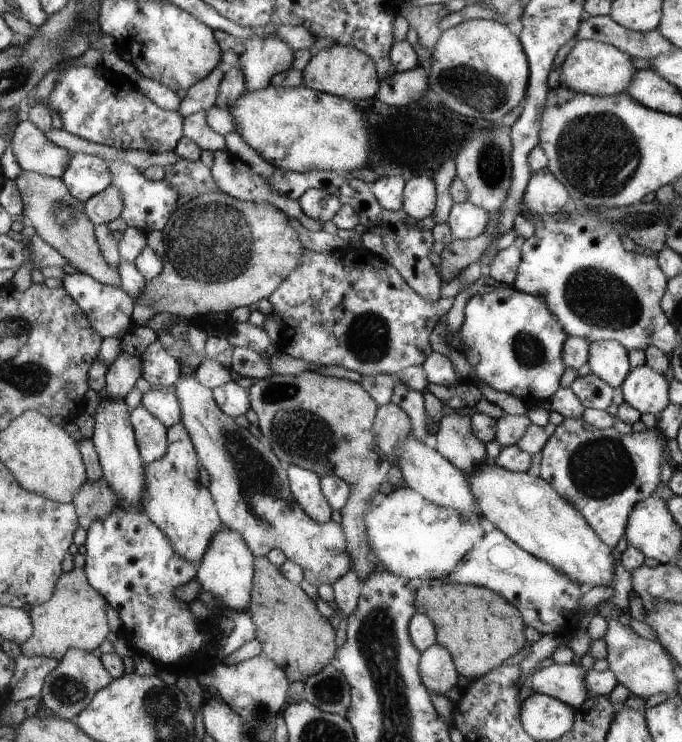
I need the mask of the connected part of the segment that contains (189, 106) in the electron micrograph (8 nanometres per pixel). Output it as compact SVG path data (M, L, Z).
M221 63L212 70L211 74L206 78L192 84L192 87L188 89L188 94L182 99L182 104L178 108L180 116L186 118L192 113L199 110L209 110L216 105L216 98L218 98L218 88L226 67Z

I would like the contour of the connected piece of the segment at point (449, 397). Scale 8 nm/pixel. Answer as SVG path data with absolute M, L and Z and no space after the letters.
M430 382L427 388L448 409L471 409L483 398L479 388L467 382L461 383L455 388L447 388Z

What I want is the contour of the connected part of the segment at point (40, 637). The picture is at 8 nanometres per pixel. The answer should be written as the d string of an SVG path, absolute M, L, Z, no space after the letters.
M74 567L60 575L55 594L47 603L33 606L30 610L34 634L20 646L21 654L27 657L46 656L60 662L72 648L92 652L110 634L106 620L104 596L87 579L82 568Z

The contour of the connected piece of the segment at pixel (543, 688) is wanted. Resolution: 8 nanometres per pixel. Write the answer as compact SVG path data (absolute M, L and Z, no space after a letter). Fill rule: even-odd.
M554 663L531 673L530 688L533 693L551 696L575 709L582 707L591 697L588 694L587 674L588 670L580 664Z

